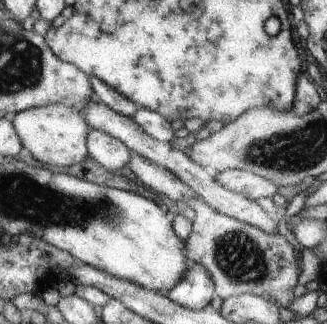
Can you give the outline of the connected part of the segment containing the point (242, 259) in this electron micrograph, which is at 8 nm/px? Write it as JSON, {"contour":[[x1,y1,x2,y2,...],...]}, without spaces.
{"contour":[[185,197,182,202,182,209,191,208,196,212,193,233,186,242,184,254,188,260,206,266,219,285,222,300,244,293,256,296,270,294,270,300,290,308,296,300,293,288,297,286,302,270,297,264,297,252,287,238,219,213,199,197]]}

